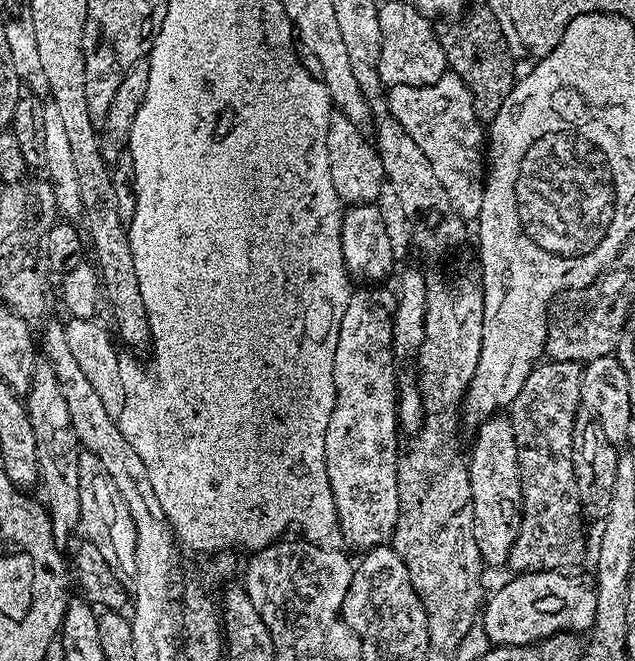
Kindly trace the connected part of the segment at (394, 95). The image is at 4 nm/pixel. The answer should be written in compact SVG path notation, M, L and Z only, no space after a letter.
M443 75L433 84L394 84L387 91L391 113L407 129L409 136L421 147L423 154L430 160L434 177L442 182L442 187L449 195L452 211L465 222L476 220L482 210L484 185L486 183L486 128L477 127L472 117L471 92L465 92L460 81Z

